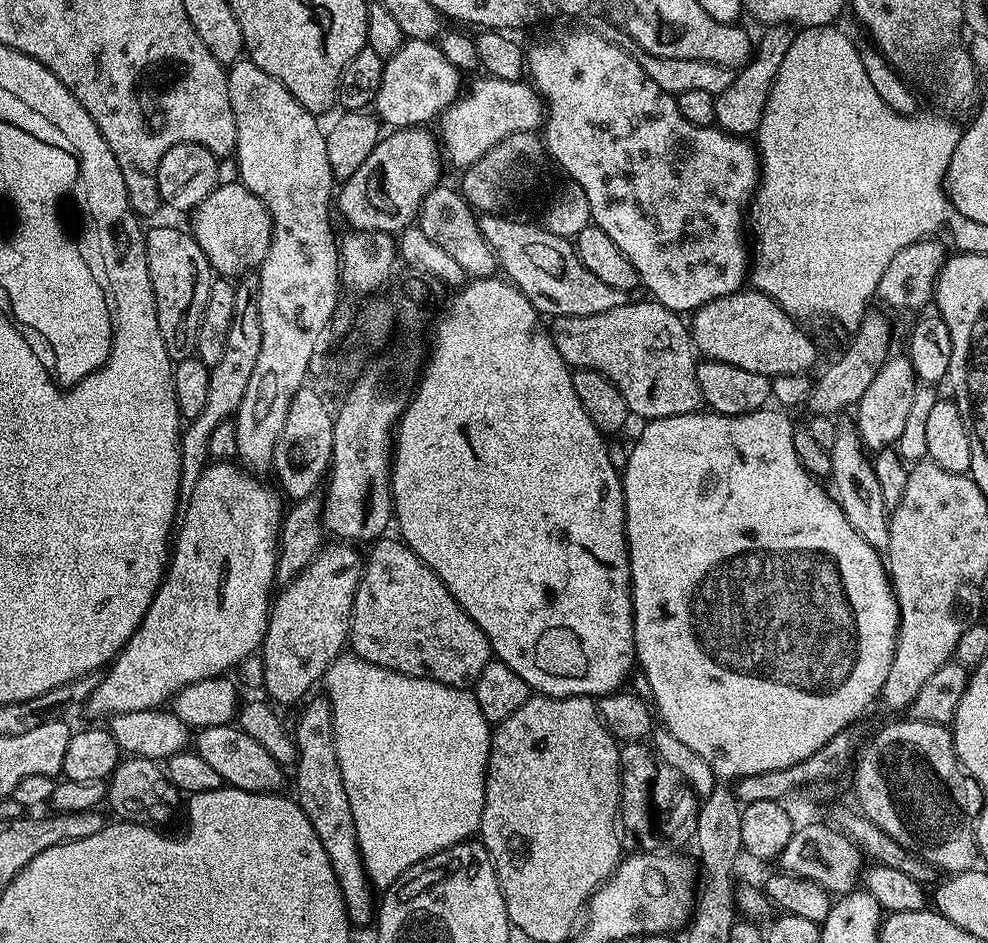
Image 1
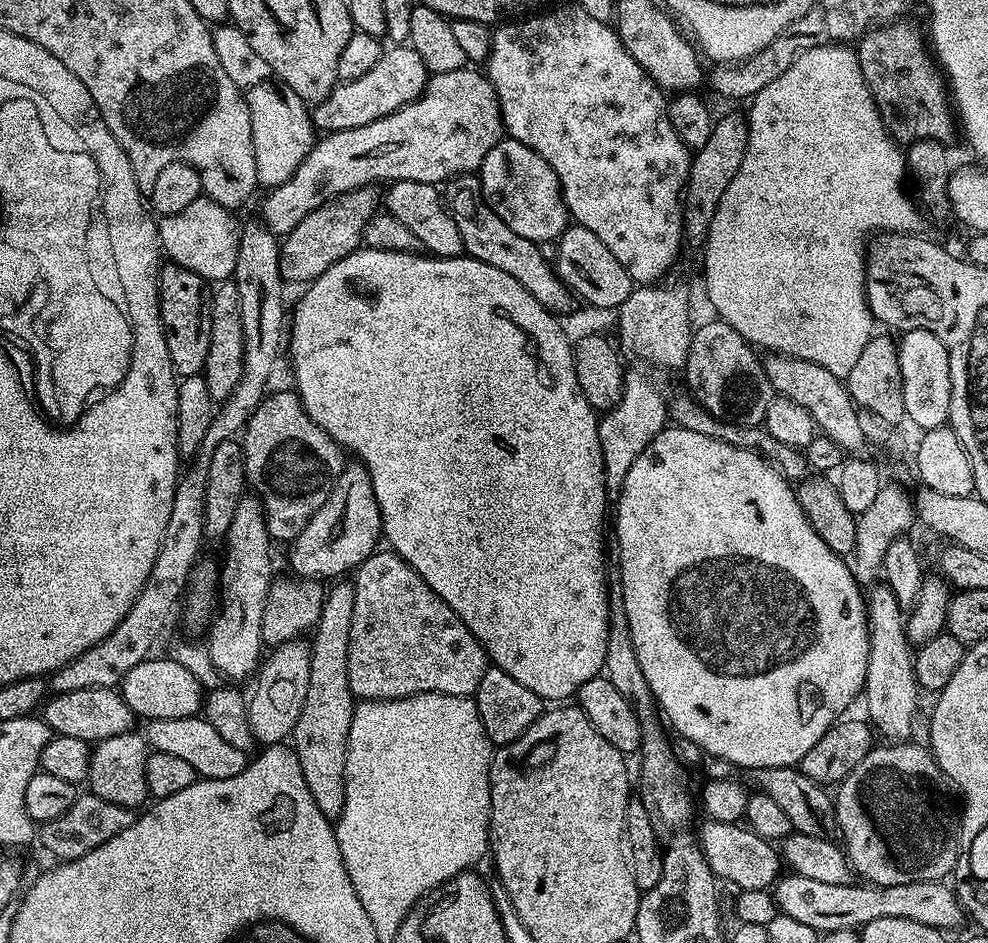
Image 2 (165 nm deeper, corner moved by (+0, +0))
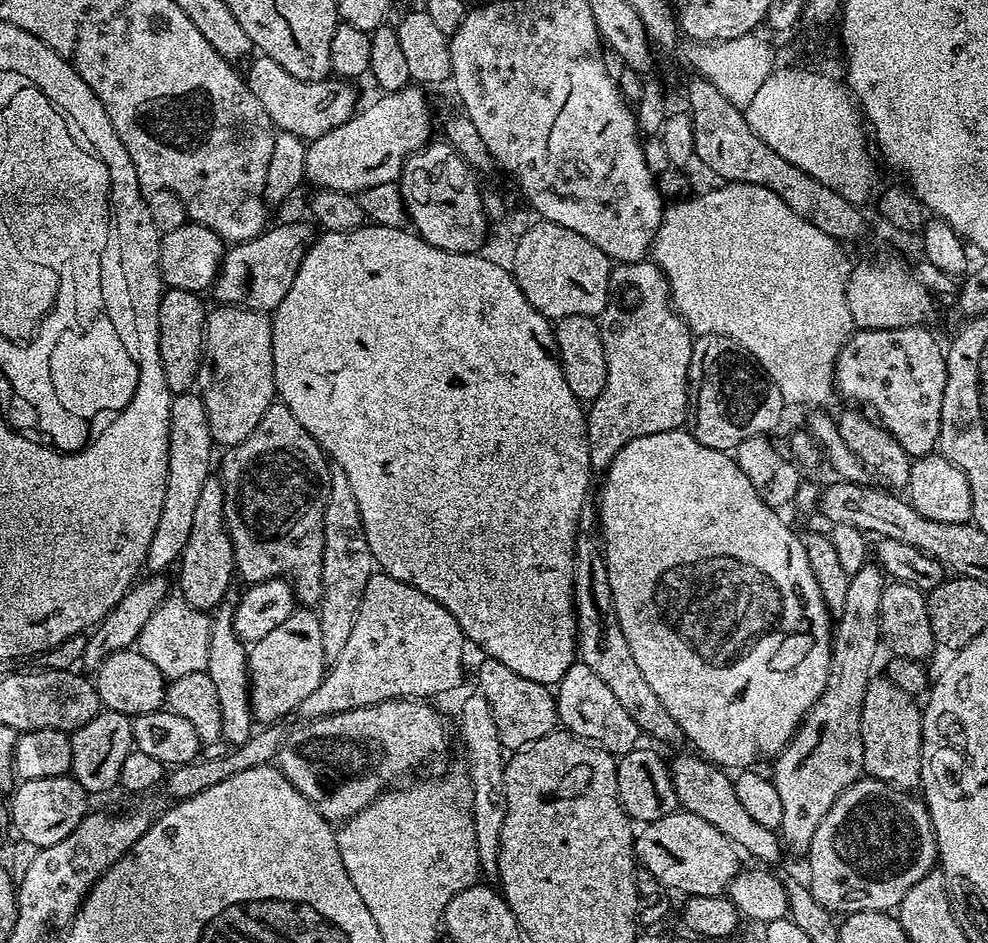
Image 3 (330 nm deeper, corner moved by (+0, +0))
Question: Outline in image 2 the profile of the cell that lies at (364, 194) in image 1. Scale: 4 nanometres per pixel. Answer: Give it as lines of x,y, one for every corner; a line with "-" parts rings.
375,187
355,188
327,200
322,206
310,210
280,245
280,277
289,285
307,286
317,280
334,262
346,258
361,247
364,227
376,215
382,196

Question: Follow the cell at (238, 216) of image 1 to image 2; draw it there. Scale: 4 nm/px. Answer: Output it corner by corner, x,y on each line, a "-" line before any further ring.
465,66
450,70
450,74
433,72
429,75
423,92
406,106
394,110
394,114
386,114
386,118
378,118
378,122
366,122
366,126
354,126
354,130
321,135
312,145
310,154
302,158
292,177
267,193
268,197
260,208
259,219
275,236
283,238
290,234
290,230
294,230
294,226
298,226
298,222
302,222
302,218
306,218
306,214
310,214
310,210
322,206
327,200
333,200
343,192
375,185
375,180
409,180
443,185
453,178
475,173
486,154
490,154
492,147
504,135
500,103
483,71

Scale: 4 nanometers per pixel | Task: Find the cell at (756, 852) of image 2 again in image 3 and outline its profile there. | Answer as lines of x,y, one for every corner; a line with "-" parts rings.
683,810
671,812
666,814
666,818
658,818
643,825
634,840
634,855
641,869
649,871
662,886
673,893
684,892
685,897
725,895
730,882
742,868
741,853
736,845
729,842
726,834
722,834
722,830
714,830
714,826
698,818
698,814
690,814

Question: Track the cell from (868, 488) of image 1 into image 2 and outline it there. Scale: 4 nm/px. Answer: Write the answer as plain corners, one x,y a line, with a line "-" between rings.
880,582
871,592
866,598
870,658
862,700
868,703
866,716
876,732
879,735
881,732
885,741
904,742
911,737
908,735
911,734
912,723
916,720
916,703
922,697
916,682
914,646
908,640
905,609
898,598
894,598
892,587

